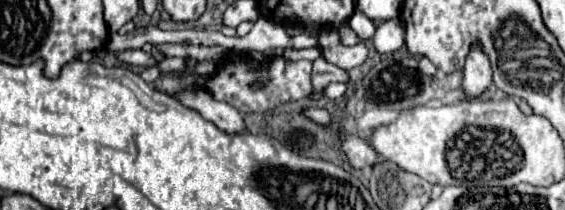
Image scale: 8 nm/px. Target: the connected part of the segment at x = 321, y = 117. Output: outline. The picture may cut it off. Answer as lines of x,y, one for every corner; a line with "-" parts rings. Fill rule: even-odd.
309,108
309,110
305,110
305,114
307,114
313,122
317,122
317,124
329,124
329,122
331,122
331,116
329,116
329,112
327,112
327,110

